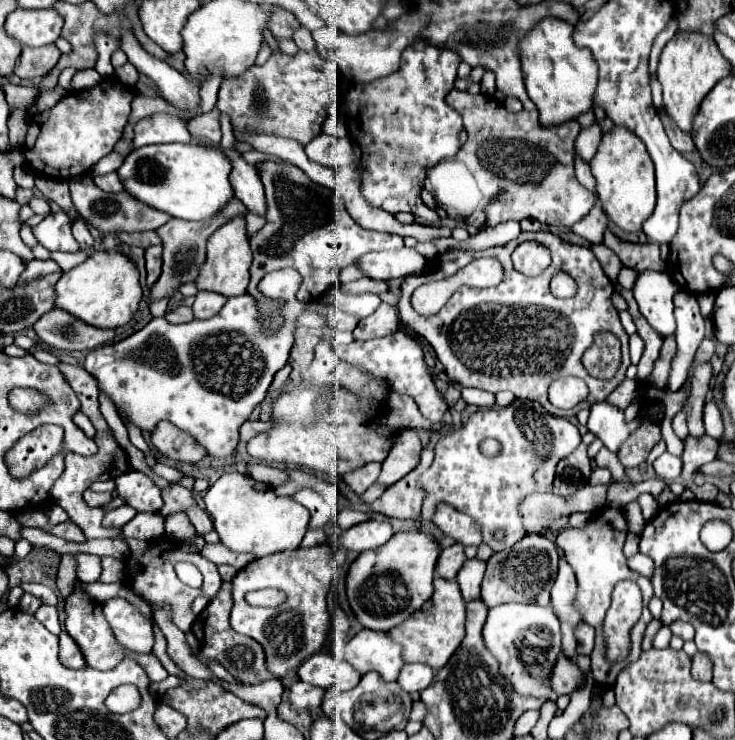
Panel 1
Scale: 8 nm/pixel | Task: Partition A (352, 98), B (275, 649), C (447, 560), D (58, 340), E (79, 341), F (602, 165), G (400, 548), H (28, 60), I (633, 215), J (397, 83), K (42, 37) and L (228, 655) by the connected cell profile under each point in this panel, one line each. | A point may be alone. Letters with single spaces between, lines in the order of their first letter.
A J
B
C
D E
F I
G
H
K
L

